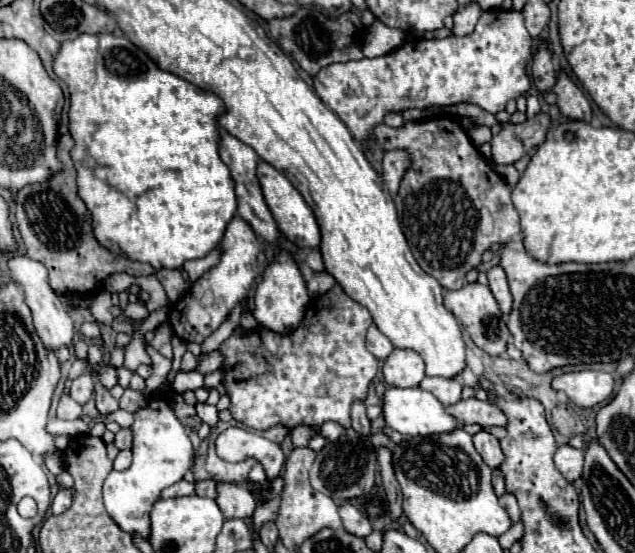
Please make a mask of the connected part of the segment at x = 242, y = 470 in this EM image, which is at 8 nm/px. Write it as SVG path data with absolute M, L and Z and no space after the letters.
M215 434L205 438L201 448L197 450L197 456L193 460L191 472L195 474L195 480L217 480L217 482L233 482L233 484L243 484L247 480L249 470L257 464L257 460L247 458L243 462L231 464L221 458L217 458L213 450L213 440Z

